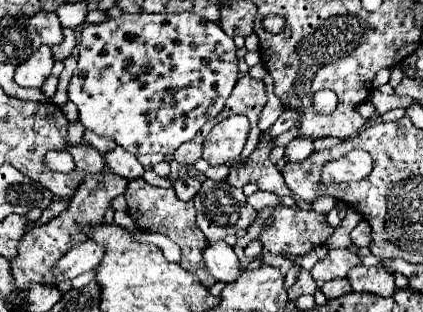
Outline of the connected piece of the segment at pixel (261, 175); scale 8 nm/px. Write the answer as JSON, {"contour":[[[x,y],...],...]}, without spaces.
{"contour":[[[264,131],[258,141],[256,151],[248,157],[248,161],[242,167],[230,169],[230,173],[224,181],[232,187],[244,187],[246,183],[256,183],[260,187],[260,191],[270,191],[280,197],[284,197],[284,195],[292,197],[294,193],[284,185],[282,173],[270,161],[272,143],[274,143],[274,137],[268,131]]]}

